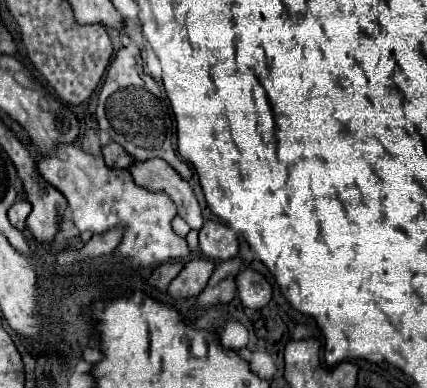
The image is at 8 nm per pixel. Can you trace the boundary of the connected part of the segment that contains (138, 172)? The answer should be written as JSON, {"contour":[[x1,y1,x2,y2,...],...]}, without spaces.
{"contour":[[152,158,146,162,132,164,128,170,134,182,138,182,140,186,146,186,148,190,164,190,166,194,170,194,170,198,174,198,178,206,178,214,190,224,190,228,202,228,200,206,188,180,184,180,168,162]]}

